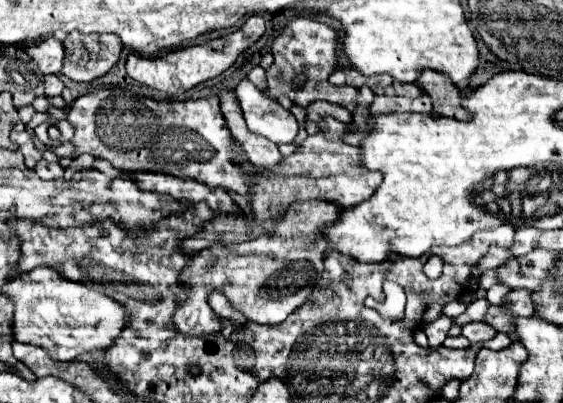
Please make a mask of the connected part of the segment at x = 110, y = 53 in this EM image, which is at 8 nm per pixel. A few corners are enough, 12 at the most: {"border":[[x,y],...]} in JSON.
{"border":[[112,33],[62,43],[62,75],[88,83],[116,65],[122,49]]}

